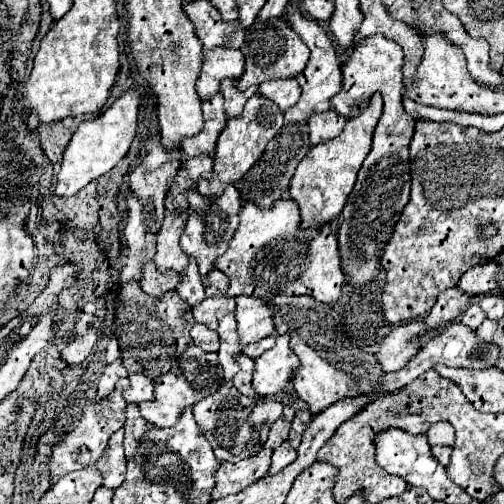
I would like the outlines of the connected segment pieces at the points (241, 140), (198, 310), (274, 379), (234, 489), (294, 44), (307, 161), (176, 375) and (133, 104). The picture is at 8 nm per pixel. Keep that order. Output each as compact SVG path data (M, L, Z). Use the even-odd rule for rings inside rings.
M260 94L252 96L244 106L242 116L230 118L228 126L220 134L216 144L216 154L214 154L214 178L200 180L196 186L198 192L210 200L216 200L226 190L228 184L234 184L236 180L244 178L244 174L252 168L252 164L256 164L264 154L266 144L280 132L282 120L284 120L284 114L280 112L280 108L276 108L276 104L272 104L268 98Z
M214 270L208 274L206 280L206 298L192 308L192 314L196 322L206 324L210 330L218 328L218 322L222 316L236 312L236 302L230 298L228 292L228 276L220 270Z
M288 334L276 336L276 346L264 352L260 358L256 358L252 388L264 398L282 392L286 384L292 380L294 372L300 368L296 354L292 352L288 342Z
M264 448L260 454L248 460L240 460L238 464L222 462L222 466L216 472L216 488L212 492L212 500L220 500L228 494L238 494L262 476L266 476L270 468L270 456L272 450Z
M276 18L268 22L254 22L248 28L248 40L244 42L242 54L246 58L246 72L238 80L238 90L246 90L252 84L264 82L264 80L278 80L278 78L296 78L308 62L310 50L300 40L300 36L288 26L286 20Z
M376 92L370 100L370 106L354 118L346 120L344 130L334 140L312 146L304 160L298 164L292 180L290 180L290 196L298 200L302 214L302 228L318 228L320 224L332 222L342 212L348 194L356 182L358 170L372 148L372 134L382 114L382 96Z
M190 344L188 350L184 352L184 356L180 356L176 360L176 364L172 366L172 372L160 376L160 380L156 380L156 400L148 402L148 404L140 404L140 414L154 426L158 428L168 428L174 426L178 422L178 418L182 416L184 408L194 406L198 400L214 394L224 382L224 372L220 368L218 362L218 354L208 354L204 350L200 350L196 344Z
M128 90L104 114L100 114L94 120L86 120L76 128L76 132L72 134L72 140L64 152L62 168L58 172L58 182L56 182L58 196L74 196L78 190L82 190L86 184L90 184L98 176L106 174L110 168L114 168L126 156L126 152L136 136L138 108L140 108L140 92Z

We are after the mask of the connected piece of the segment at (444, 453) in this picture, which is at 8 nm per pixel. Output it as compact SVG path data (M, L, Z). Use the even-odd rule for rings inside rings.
M432 446L432 454L434 454L434 458L436 458L442 466L448 466L448 464L450 464L452 448L450 448L450 446Z

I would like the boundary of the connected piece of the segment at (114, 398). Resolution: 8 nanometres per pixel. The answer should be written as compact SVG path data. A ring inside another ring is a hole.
M121 378L115 388L114 392L102 400L102 402L94 402L94 404L88 404L80 422L74 426L74 430L70 434L64 436L64 440L60 444L54 446L52 450L52 460L50 460L50 474L60 478L72 470L80 470L88 464L94 464L100 454L104 452L106 444L108 444L108 438L110 434L114 434L118 428L124 426L124 408L126 408L126 402L122 398L122 386L128 388L130 386L128 378Z

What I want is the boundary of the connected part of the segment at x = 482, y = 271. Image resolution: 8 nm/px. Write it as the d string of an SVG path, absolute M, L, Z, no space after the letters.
M486 262L486 264L478 264L474 268L470 268L458 282L460 290L468 292L468 294L488 294L494 292L498 288L496 276L500 272L500 266L496 262Z

